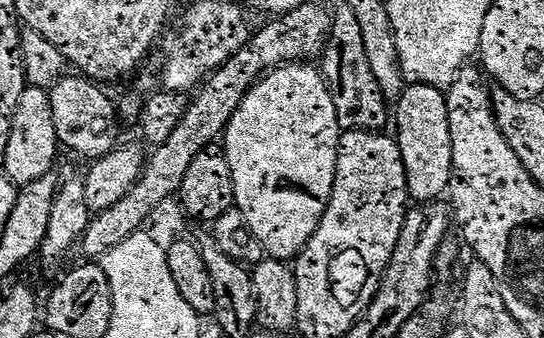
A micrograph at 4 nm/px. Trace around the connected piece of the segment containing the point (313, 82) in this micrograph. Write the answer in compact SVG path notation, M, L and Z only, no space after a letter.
M282 64L266 73L256 86L252 86L248 96L239 104L235 116L225 127L223 135L223 149L227 156L227 164L231 164L231 176L235 184L234 203L247 216L247 224L251 232L263 244L266 255L270 258L282 260L296 259L297 255L305 249L306 244L311 240L313 233L319 228L321 217L325 215L327 204L331 200L331 192L335 184L335 172L337 171L337 149L341 147L342 136L341 125L335 112L335 100L329 91L329 85L325 82L325 75L313 64Z

